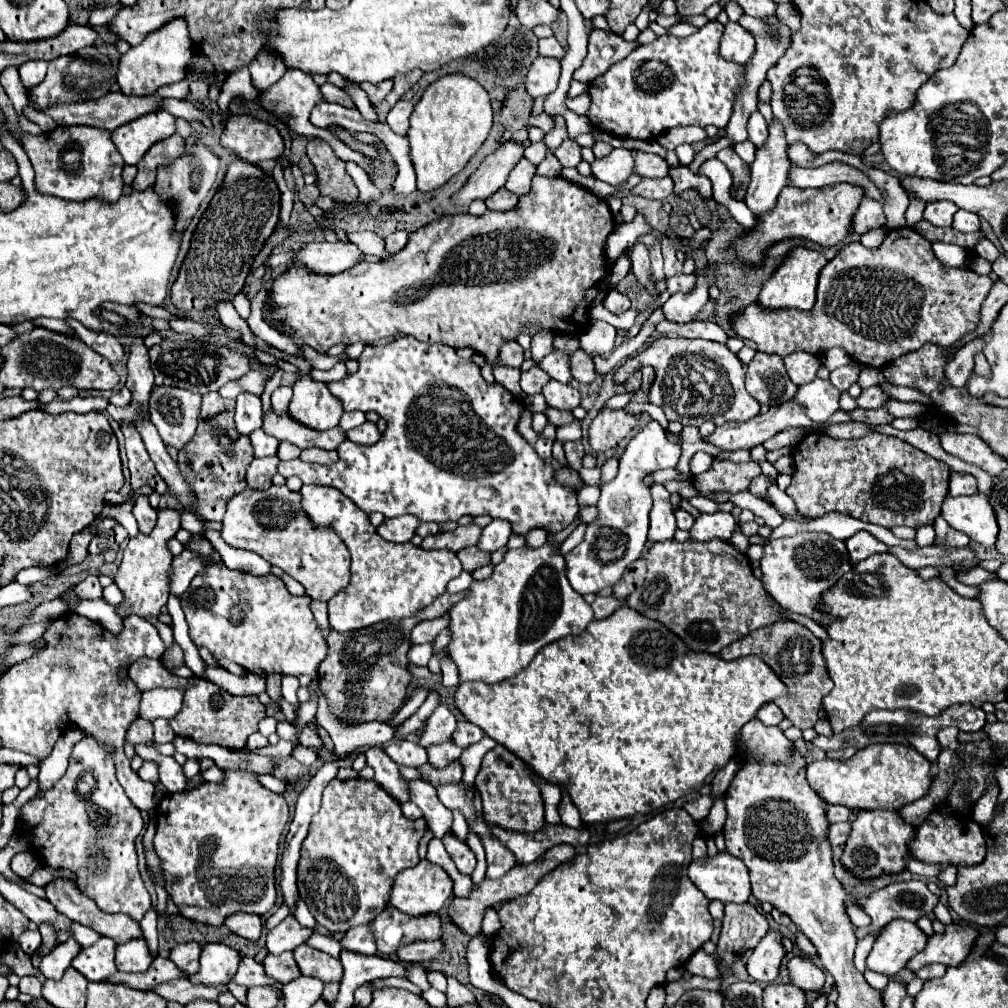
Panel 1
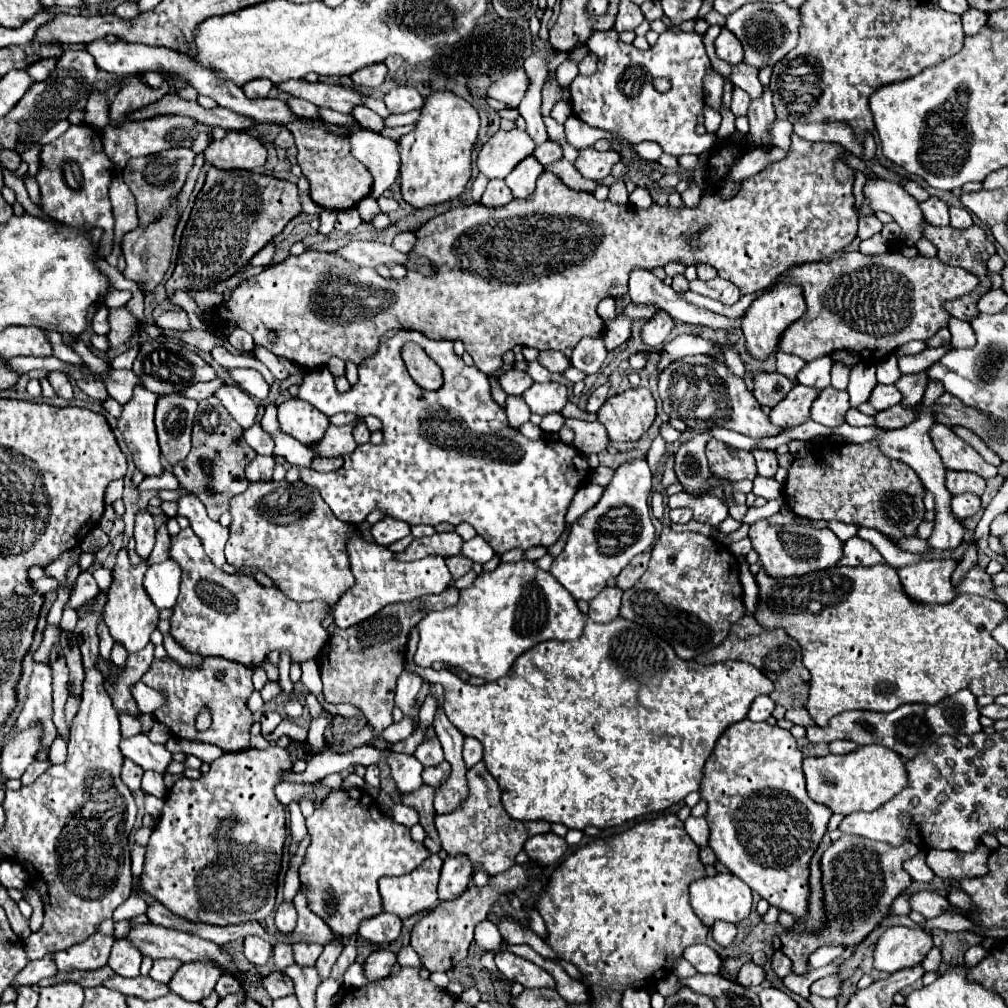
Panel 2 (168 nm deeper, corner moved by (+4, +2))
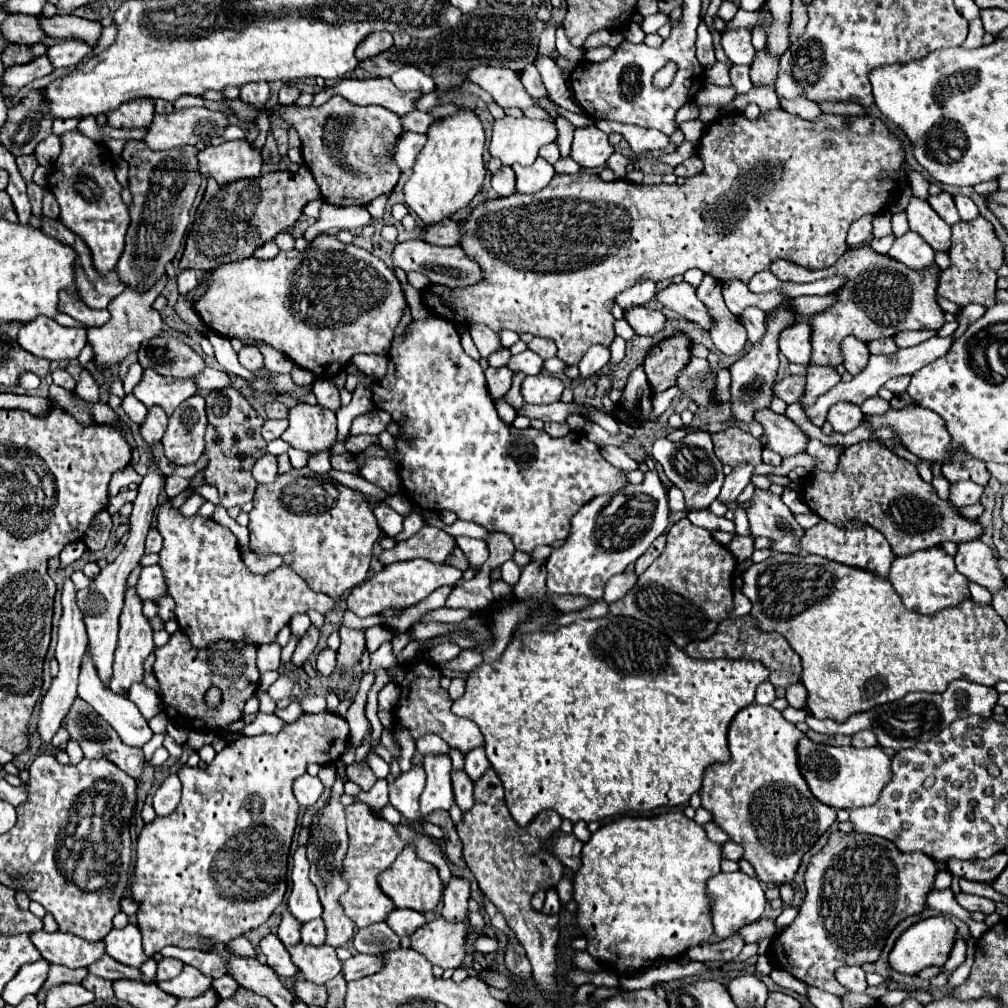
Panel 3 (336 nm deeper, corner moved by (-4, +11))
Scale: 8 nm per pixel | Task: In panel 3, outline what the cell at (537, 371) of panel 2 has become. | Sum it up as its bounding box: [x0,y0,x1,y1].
[507,349,543,375]

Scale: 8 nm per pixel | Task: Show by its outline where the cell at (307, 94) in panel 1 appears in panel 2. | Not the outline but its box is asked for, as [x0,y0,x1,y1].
[277,80,363,112]

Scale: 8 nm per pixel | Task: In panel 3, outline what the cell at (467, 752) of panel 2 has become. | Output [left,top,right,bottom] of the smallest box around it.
[463,747,489,783]

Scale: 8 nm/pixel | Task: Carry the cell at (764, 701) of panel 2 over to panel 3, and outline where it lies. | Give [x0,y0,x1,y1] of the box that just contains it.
[755,681,775,705]

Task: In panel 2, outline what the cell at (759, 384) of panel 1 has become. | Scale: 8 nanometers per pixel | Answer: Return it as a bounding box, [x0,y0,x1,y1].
[753,372,795,408]

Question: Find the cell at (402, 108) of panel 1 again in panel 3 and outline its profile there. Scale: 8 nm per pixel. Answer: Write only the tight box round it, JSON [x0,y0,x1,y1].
[391,67,435,93]

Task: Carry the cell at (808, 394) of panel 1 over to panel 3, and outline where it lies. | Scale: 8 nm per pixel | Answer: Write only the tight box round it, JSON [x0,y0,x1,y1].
[827,403,863,433]

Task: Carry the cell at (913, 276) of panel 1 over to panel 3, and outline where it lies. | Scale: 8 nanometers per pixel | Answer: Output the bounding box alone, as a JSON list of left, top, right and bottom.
[771,247,943,367]

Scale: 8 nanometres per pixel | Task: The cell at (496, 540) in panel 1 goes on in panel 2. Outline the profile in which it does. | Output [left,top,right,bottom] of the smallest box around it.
[461,534,495,564]

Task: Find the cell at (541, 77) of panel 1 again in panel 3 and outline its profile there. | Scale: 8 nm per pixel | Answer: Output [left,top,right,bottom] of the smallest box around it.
[467,65,535,107]

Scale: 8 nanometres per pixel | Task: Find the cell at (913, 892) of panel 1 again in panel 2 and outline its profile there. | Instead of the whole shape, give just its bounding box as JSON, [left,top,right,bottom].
[909,890,949,918]

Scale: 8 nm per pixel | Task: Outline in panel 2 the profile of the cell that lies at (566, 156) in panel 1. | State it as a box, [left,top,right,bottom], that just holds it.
[533,140,563,166]

